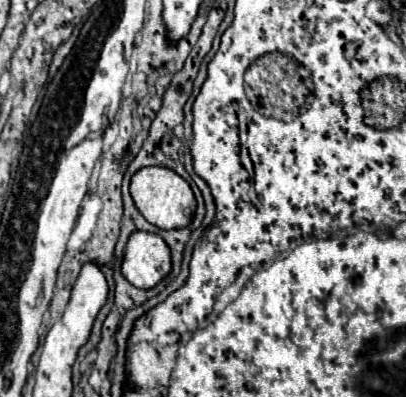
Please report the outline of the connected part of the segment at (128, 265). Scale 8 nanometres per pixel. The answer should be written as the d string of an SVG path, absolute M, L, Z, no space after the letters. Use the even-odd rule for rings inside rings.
M131 234L121 266L123 276L137 288L153 288L171 272L171 250L159 234Z

